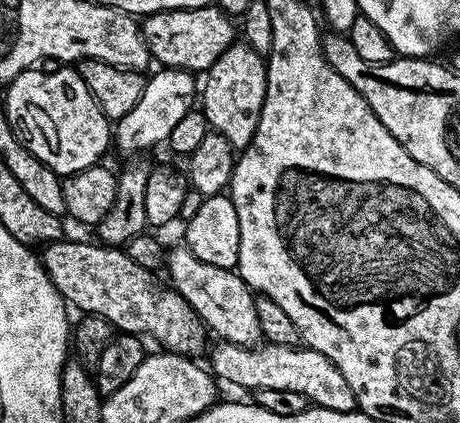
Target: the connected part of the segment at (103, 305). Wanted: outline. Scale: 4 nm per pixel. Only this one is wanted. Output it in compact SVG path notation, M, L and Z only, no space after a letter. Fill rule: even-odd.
M64 237L58 239L56 243L46 244L42 248L41 266L43 272L53 281L53 285L64 303L70 305L74 310L76 307L83 315L105 317L105 321L109 321L116 332L146 337L148 340L150 340L149 338L156 339L163 346L160 348L164 352L185 356L195 353L191 351L201 350L203 342L209 339L203 322L189 305L189 301L185 301L185 297L181 297L175 292L174 287L168 285L162 278L159 280L160 276L156 272L141 269L141 265L137 265L137 261L133 261L133 257L129 257L126 250L105 247L95 241L78 243L75 239Z

